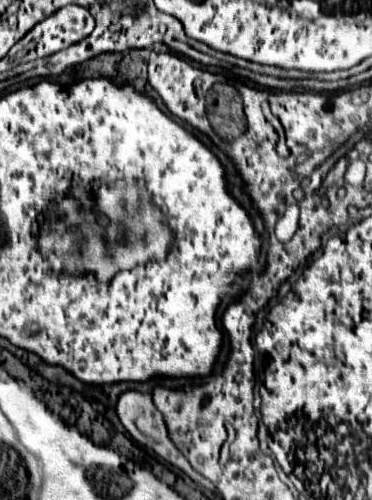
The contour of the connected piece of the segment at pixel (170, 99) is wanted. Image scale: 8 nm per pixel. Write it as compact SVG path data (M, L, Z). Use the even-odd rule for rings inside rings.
M158 54L154 60L148 62L148 84L158 92L158 96L162 98L164 106L180 120L188 122L190 126L194 126L196 130L204 132L210 140L212 136L212 128L208 126L208 118L206 118L206 110L204 110L204 98L208 88L216 82L216 76L210 72L204 72L200 68L194 68L188 60L174 56L174 54Z

